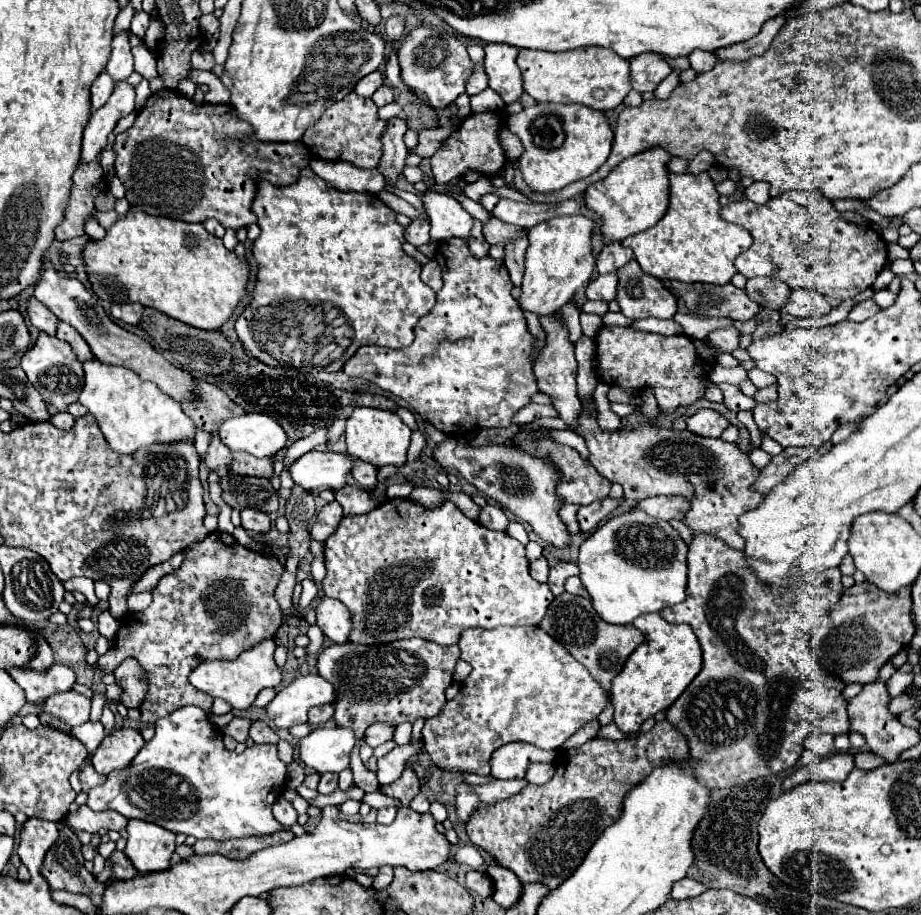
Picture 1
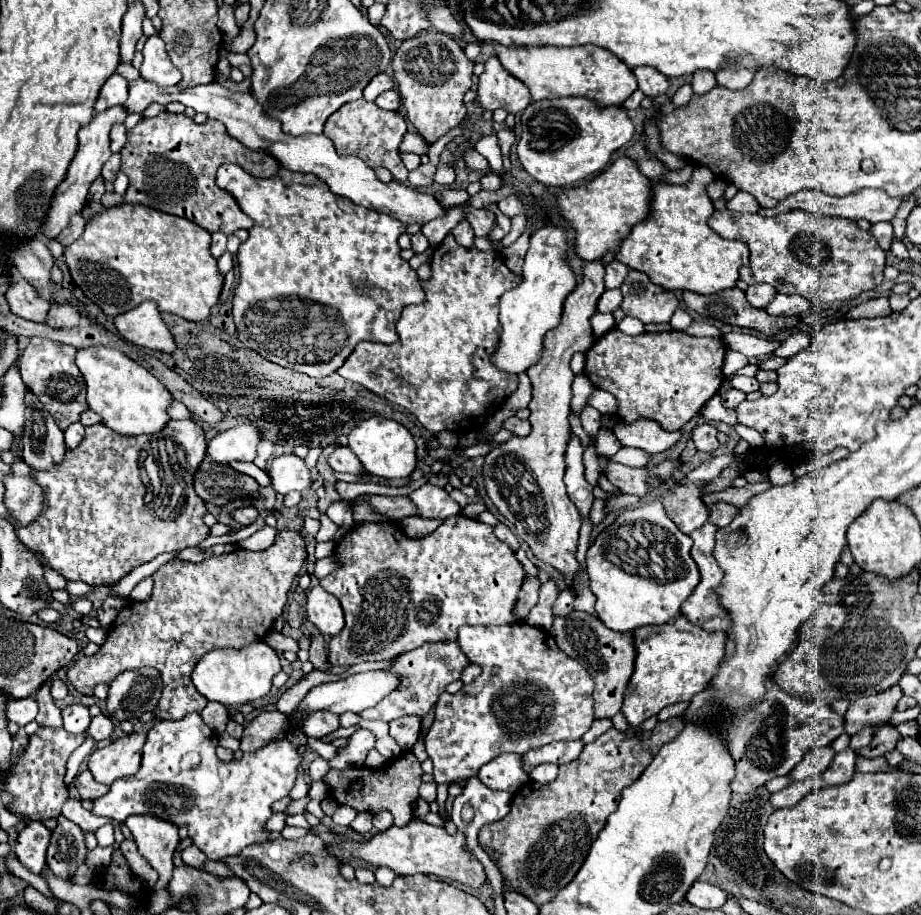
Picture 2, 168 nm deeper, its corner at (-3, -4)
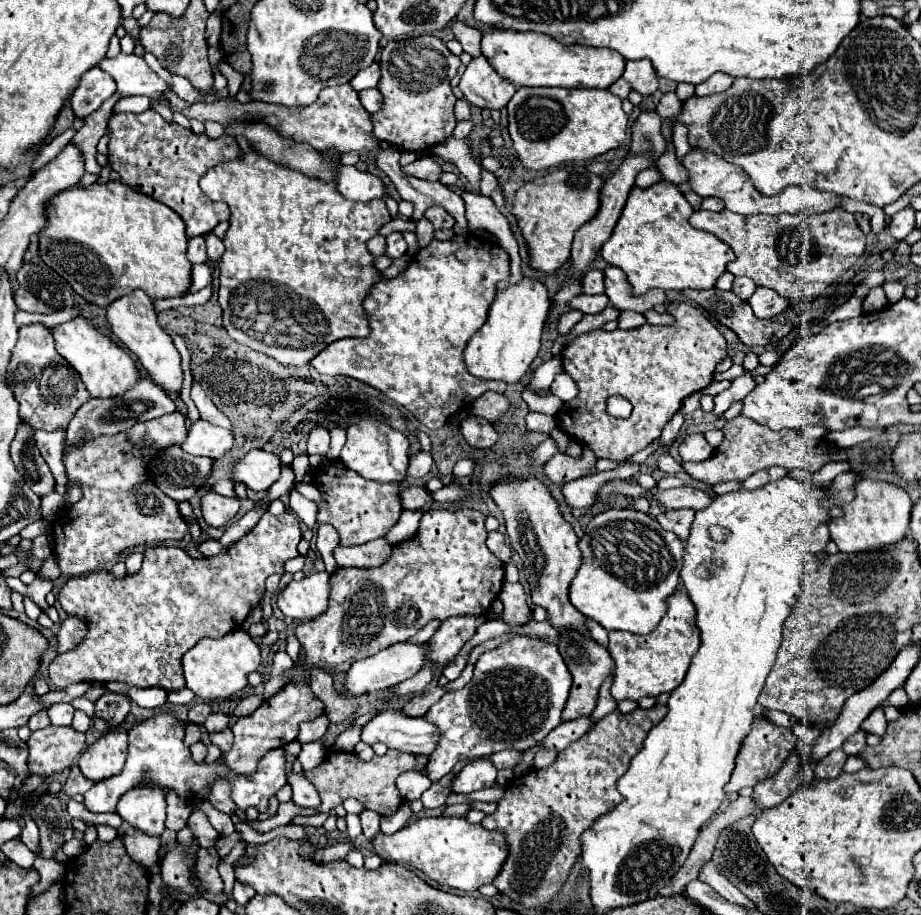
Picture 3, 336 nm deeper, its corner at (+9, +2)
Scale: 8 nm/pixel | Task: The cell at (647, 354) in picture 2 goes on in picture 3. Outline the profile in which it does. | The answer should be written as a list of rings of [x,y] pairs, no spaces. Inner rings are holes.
[[[677,302],[667,306],[669,314],[673,314],[677,320],[671,328],[651,326],[643,324],[633,330],[613,330],[607,332],[603,328],[593,330],[589,334],[583,334],[567,344],[563,350],[563,368],[565,372],[577,382],[579,396],[557,412],[557,426],[565,432],[577,438],[581,444],[589,446],[597,458],[609,458],[609,460],[627,460],[635,452],[647,448],[653,440],[661,436],[663,426],[673,418],[673,414],[681,408],[681,402],[693,394],[703,390],[713,382],[715,366],[721,358],[727,354],[727,344],[721,332],[703,316],[703,312],[691,304]],[[613,394],[625,396],[633,404],[633,412],[629,418],[613,418],[605,412],[605,400]]]

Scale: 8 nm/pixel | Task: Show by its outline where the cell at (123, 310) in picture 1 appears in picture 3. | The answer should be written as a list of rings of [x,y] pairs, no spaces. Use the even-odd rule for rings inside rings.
[[[135,290],[119,300],[115,300],[107,308],[107,322],[111,326],[111,332],[141,360],[143,368],[149,372],[149,376],[155,380],[165,390],[179,392],[181,382],[183,382],[183,370],[181,370],[181,356],[171,340],[171,336],[159,326],[157,322],[157,312],[153,306],[153,300],[141,292]]]

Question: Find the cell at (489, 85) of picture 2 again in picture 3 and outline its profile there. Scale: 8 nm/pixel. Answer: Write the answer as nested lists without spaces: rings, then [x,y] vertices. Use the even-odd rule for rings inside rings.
[[[479,56],[473,58],[465,68],[459,82],[459,90],[471,106],[501,110],[507,106],[517,88],[509,80],[503,80],[491,68],[485,56]]]

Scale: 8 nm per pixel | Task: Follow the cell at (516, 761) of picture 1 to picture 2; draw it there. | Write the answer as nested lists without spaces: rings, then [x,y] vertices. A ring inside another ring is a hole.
[[[499,754],[499,758],[491,760],[487,766],[483,766],[483,770],[479,770],[477,778],[483,780],[485,786],[491,786],[491,790],[503,790],[511,794],[529,780],[527,774],[523,774],[519,754]]]

